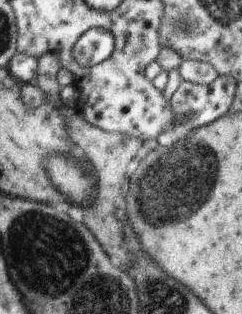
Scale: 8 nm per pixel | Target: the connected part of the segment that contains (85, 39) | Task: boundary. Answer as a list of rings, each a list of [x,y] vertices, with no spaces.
[[[106,28],[88,29],[73,46],[73,59],[81,67],[92,66],[110,57],[113,38]]]

